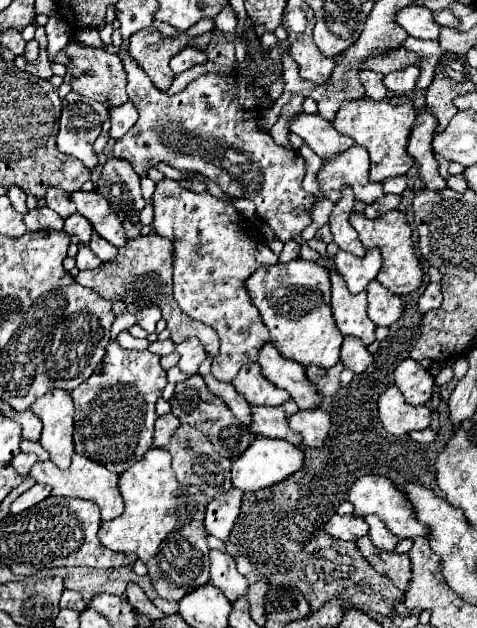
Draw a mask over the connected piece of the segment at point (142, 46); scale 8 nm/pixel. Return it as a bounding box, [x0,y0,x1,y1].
[130,19,214,91]

